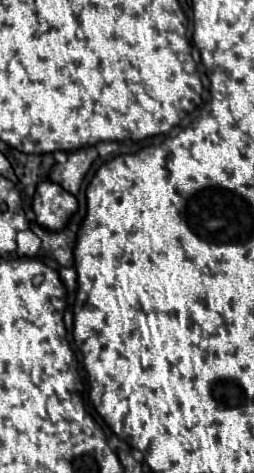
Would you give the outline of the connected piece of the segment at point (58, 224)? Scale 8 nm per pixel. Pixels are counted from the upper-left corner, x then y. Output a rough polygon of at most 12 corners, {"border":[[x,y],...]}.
{"border":[[44,181],[32,209],[38,225],[62,231],[76,213],[74,195]]}

